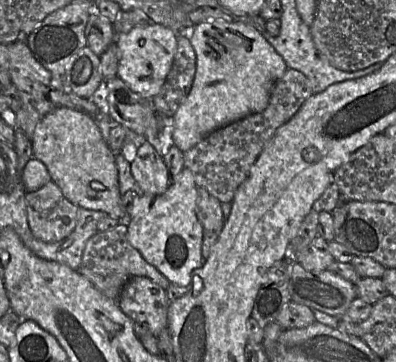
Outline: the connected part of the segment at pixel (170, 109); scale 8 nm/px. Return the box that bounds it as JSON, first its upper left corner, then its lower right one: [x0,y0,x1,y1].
[152,36,196,117]

